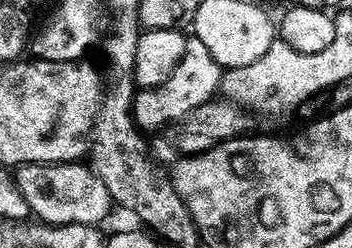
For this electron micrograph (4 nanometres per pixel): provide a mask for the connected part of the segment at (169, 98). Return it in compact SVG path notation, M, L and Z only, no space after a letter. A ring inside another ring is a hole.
M194 37L185 38L184 56L174 69L174 73L160 87L150 87L139 92L134 103L134 115L139 126L164 127L167 123L176 123L187 117L191 111L207 108L213 102L212 94L219 92L222 87L222 69L210 57L206 45Z

